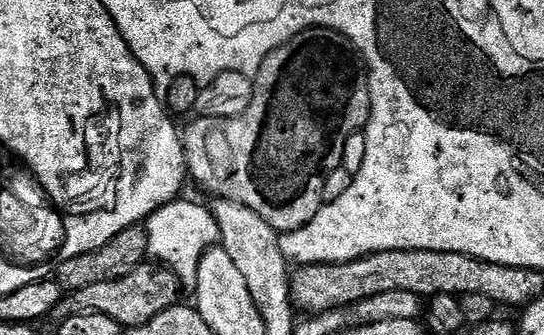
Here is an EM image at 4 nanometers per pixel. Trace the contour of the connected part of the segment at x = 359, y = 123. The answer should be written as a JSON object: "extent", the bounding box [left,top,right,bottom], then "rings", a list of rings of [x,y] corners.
{"extent":[181,27,371,233],"rings":[[[311,27],[307,31],[301,32],[297,37],[293,37],[285,45],[281,45],[273,53],[269,53],[269,57],[255,72],[253,82],[255,84],[253,101],[249,101],[249,109],[245,109],[245,113],[241,113],[241,117],[233,117],[232,119],[195,117],[190,120],[192,123],[188,125],[187,131],[185,127],[181,135],[183,152],[187,158],[187,170],[190,178],[196,179],[208,191],[209,196],[216,199],[228,199],[237,202],[238,205],[245,206],[246,209],[251,209],[259,217],[264,218],[278,233],[296,231],[309,225],[309,221],[313,221],[313,217],[317,217],[317,213],[324,205],[322,193],[326,178],[343,165],[345,143],[353,134],[362,132],[371,119],[371,90],[367,84],[367,72],[364,64],[353,54],[351,42],[340,31],[332,31],[329,27]]]}

